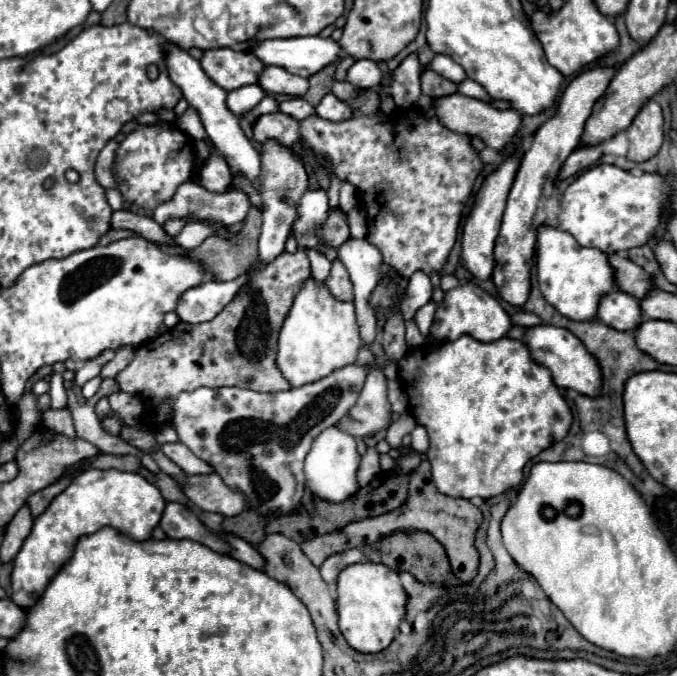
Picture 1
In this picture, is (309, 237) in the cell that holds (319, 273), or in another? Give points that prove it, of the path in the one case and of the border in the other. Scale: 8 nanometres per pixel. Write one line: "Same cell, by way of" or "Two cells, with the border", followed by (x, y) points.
Two cells, with the border (305, 250), (317, 251), (318, 253), (320, 253), (320, 255), (324, 255), (324, 257), (326, 257), (326, 259), (329, 259), (331, 262)

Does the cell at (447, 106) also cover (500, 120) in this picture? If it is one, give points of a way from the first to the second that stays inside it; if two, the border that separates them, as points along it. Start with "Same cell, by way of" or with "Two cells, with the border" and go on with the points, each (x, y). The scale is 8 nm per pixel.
Same cell, by way of (485, 125), (496, 120)

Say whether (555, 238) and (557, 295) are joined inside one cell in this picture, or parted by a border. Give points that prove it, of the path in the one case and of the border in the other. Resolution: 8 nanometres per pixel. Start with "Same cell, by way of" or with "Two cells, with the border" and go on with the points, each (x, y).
Same cell, by way of (562, 272), (555, 294)

